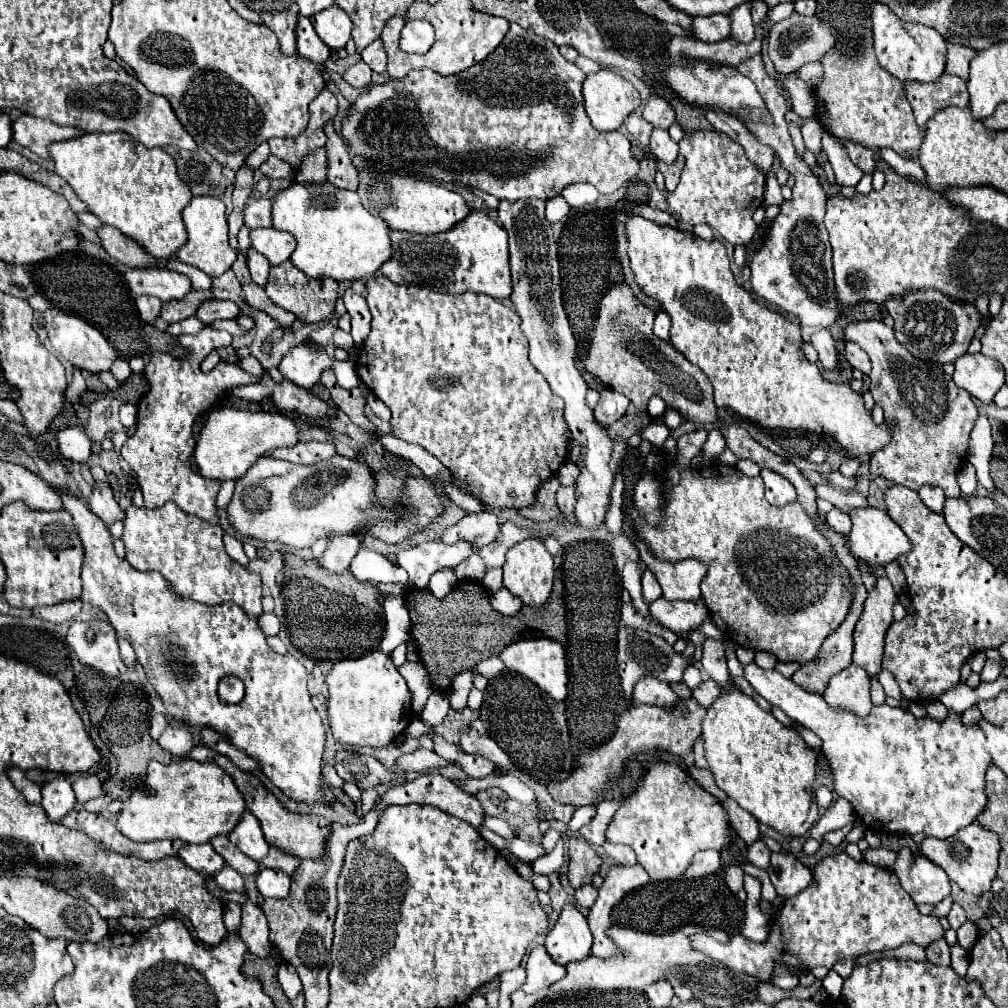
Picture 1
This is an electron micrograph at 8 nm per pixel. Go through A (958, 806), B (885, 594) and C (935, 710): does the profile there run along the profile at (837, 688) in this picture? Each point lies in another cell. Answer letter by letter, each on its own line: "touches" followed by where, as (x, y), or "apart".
A: touches (845, 709)
B: touches (861, 668)
C: apart

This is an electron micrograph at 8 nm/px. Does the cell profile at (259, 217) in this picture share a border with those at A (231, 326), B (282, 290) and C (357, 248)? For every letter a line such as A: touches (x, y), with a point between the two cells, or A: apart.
A: apart
B: apart
C: touches (271, 213)

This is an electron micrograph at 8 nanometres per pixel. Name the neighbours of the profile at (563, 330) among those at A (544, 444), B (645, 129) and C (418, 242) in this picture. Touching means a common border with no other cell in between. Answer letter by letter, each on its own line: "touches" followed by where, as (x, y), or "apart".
A: touches (541, 373)
B: apart
C: touches (508, 256)

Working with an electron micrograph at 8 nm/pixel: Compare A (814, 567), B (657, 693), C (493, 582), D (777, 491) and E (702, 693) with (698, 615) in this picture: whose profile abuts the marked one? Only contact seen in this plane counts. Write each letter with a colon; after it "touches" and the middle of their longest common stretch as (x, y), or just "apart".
A: touches (707, 610)
B: apart
C: apart
D: apart
E: apart

